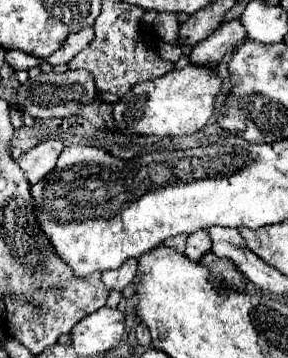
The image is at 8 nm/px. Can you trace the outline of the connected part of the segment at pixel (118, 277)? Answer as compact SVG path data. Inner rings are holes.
M136 259L126 261L126 265L112 269L110 273L102 273L102 283L108 291L122 291L128 283L132 283L136 275Z

